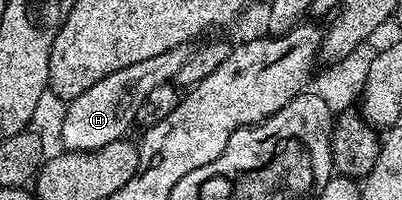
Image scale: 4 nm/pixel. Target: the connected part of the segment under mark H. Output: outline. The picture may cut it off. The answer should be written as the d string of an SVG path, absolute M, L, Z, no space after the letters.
M194 43L176 45L176 49L168 49L168 53L136 61L136 65L128 65L128 69L116 69L116 73L108 73L108 77L96 81L92 89L84 89L80 97L69 100L67 107L70 108L62 119L61 146L67 151L95 151L123 138L127 134L126 130L135 126L134 118L140 105L144 105L144 97L148 97L156 85L173 81L180 65L192 57L194 49Z

